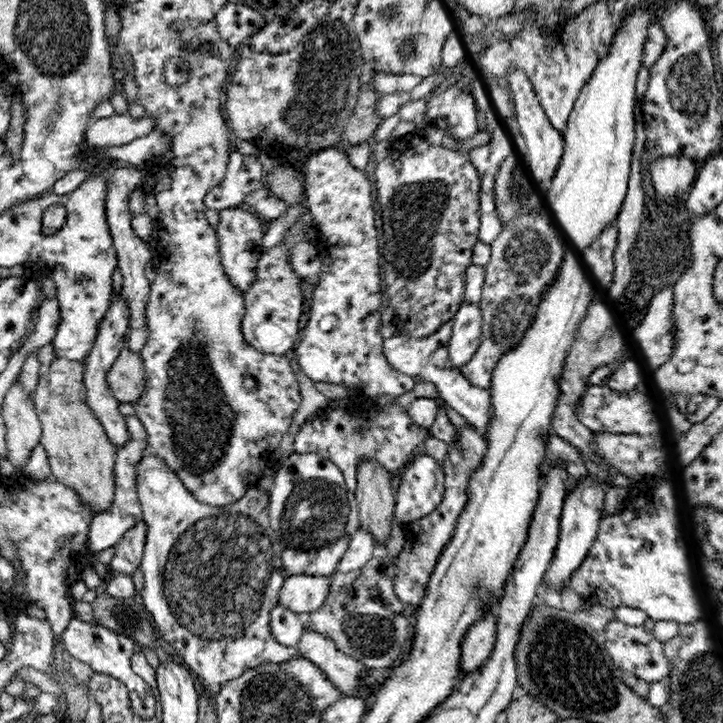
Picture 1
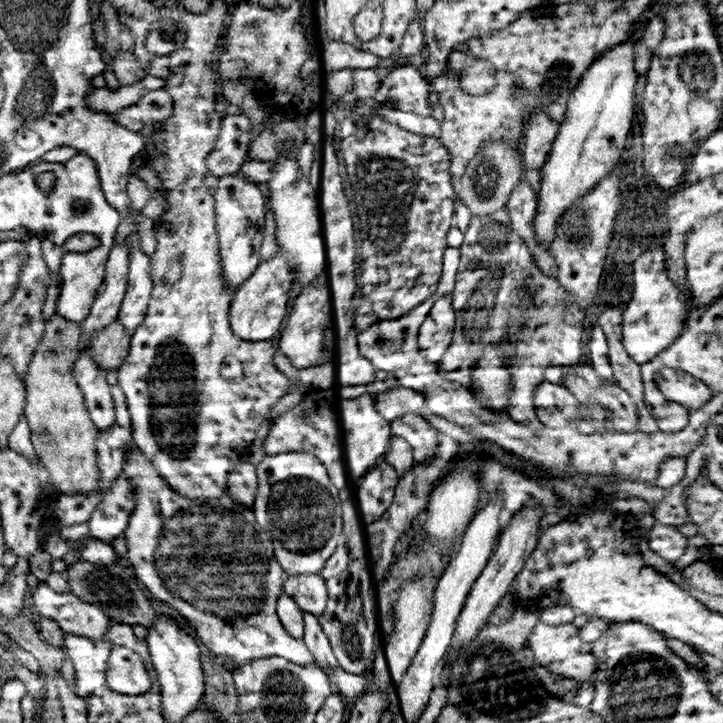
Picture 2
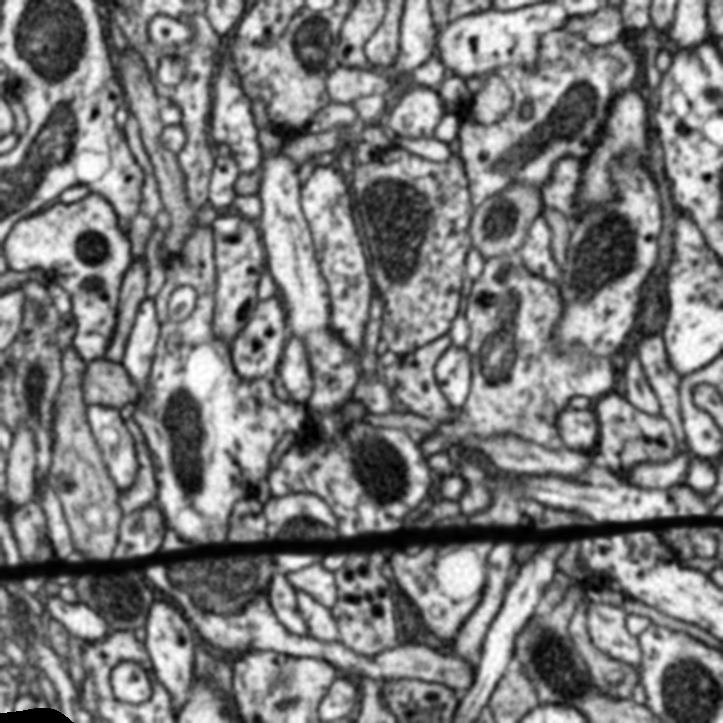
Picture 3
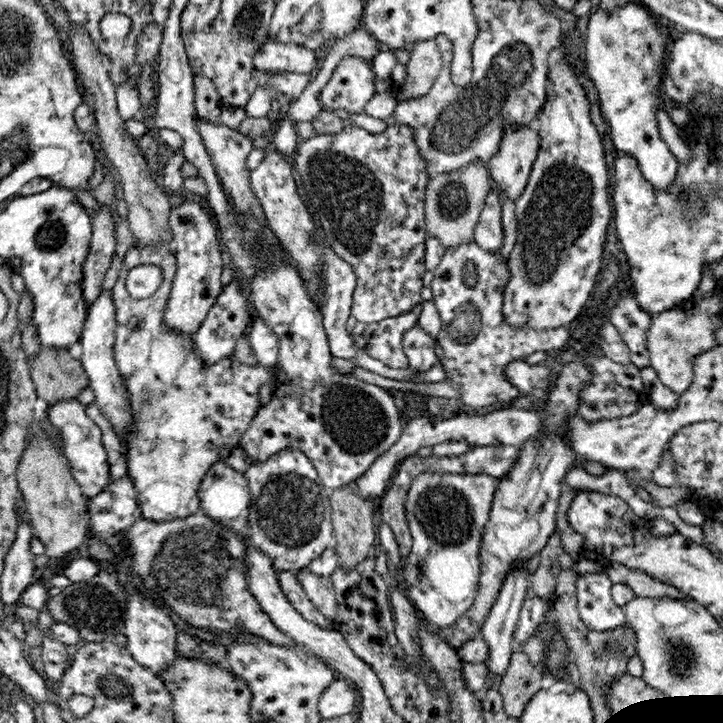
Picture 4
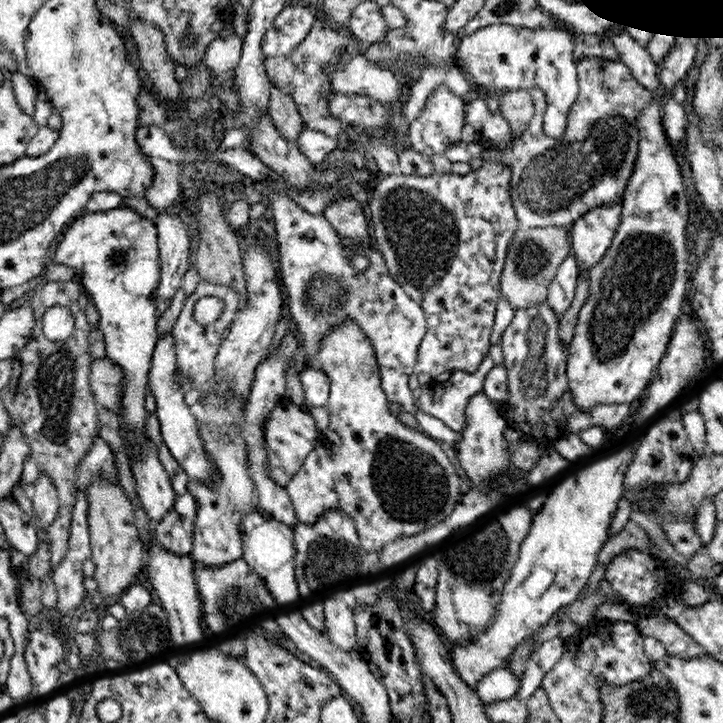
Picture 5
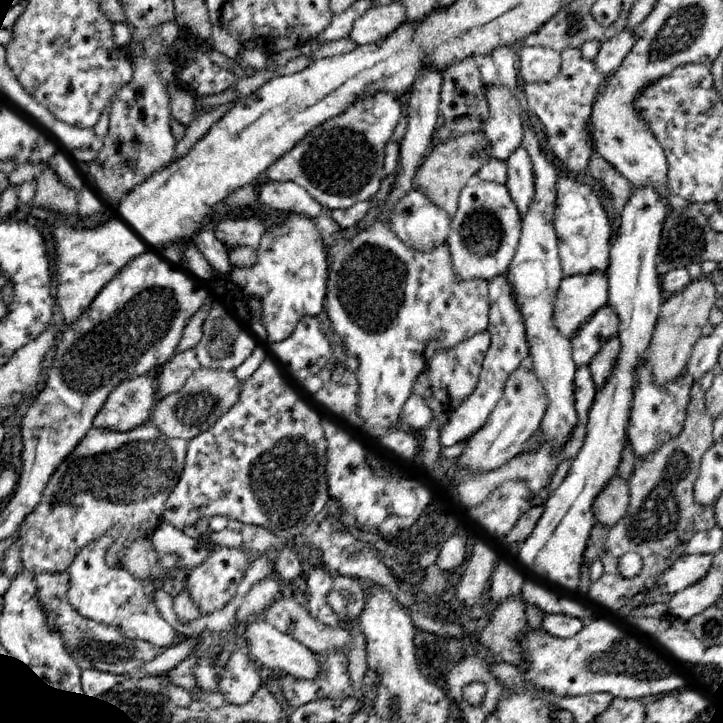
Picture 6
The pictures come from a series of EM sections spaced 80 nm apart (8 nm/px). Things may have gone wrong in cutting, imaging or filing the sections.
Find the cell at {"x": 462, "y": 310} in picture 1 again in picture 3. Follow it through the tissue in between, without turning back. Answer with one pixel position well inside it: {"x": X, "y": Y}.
{"x": 453, "y": 372}

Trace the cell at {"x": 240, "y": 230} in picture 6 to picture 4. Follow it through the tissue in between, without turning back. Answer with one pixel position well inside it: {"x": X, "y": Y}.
{"x": 475, "y": 346}

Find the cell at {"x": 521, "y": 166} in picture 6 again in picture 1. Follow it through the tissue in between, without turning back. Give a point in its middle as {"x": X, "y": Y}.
{"x": 346, "y": 671}

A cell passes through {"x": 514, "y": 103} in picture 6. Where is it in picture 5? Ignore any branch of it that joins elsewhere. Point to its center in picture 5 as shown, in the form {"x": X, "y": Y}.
{"x": 340, "y": 631}

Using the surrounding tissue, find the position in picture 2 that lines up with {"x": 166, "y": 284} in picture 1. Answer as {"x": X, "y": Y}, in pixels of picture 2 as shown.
{"x": 167, "y": 254}

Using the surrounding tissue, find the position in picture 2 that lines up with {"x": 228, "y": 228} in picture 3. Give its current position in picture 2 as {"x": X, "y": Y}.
{"x": 227, "y": 194}

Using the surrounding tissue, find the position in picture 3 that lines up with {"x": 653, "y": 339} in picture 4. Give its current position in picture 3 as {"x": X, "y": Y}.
{"x": 689, "y": 398}

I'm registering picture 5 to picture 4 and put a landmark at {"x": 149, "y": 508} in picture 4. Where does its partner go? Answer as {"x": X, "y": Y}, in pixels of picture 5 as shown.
{"x": 202, "y": 540}

